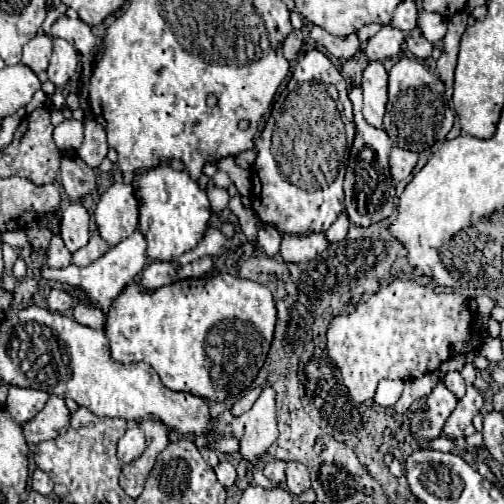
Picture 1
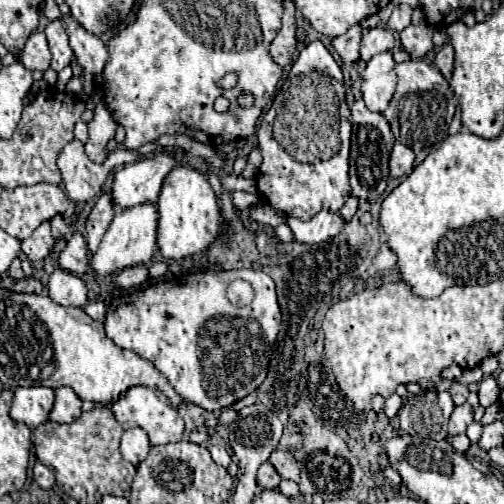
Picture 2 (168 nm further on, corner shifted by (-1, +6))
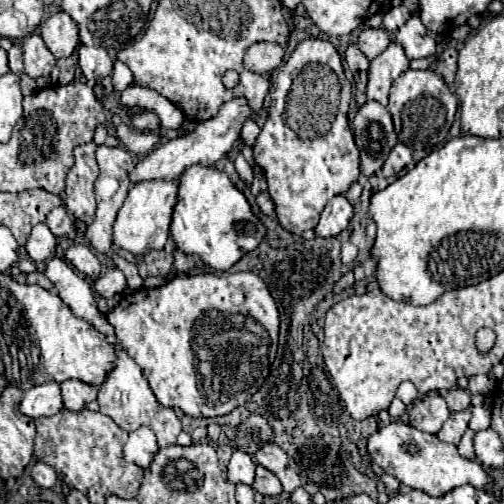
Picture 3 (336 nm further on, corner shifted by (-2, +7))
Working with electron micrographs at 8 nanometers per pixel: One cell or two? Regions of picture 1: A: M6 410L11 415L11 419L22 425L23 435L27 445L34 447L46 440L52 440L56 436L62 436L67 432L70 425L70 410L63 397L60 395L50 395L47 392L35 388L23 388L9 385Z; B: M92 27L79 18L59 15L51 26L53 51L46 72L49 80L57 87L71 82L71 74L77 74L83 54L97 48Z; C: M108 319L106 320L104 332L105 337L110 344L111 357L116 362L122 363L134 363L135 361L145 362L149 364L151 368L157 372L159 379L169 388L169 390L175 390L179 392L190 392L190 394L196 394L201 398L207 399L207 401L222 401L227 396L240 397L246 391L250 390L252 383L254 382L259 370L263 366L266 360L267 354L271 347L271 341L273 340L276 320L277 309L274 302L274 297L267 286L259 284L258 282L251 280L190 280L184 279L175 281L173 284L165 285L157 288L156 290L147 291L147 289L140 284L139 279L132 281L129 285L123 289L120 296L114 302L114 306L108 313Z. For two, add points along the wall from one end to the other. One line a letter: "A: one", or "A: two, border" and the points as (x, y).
A: two, border (50, 395), (41, 409), (22, 425)
B: two, border (54, 37), (57, 36), (64, 39), (79, 56)
C: one

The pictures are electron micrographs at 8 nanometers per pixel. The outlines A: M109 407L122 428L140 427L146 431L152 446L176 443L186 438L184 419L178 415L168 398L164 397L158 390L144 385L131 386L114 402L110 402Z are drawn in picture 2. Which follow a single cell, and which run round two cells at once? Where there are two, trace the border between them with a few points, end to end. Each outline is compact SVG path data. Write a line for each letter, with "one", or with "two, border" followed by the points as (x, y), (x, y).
A: one

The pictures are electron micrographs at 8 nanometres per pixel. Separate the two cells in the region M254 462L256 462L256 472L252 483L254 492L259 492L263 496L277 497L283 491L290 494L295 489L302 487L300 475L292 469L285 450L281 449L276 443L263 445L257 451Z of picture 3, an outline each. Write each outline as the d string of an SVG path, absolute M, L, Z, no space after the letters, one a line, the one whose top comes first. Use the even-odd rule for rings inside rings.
M276 443L263 445L257 451L254 462L275 474L286 493L290 494L295 489L302 487L300 475L292 469L285 450L281 449Z
M256 464L256 472L252 483L254 492L259 492L263 496L277 497L284 490L281 482L271 473L269 469L265 469L262 465Z

